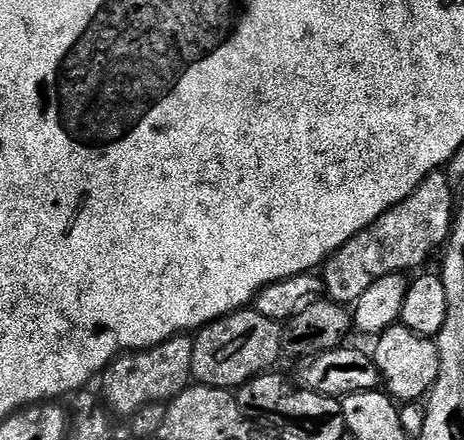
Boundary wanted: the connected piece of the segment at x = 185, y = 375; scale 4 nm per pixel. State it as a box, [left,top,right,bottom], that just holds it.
[100,334,194,417]

